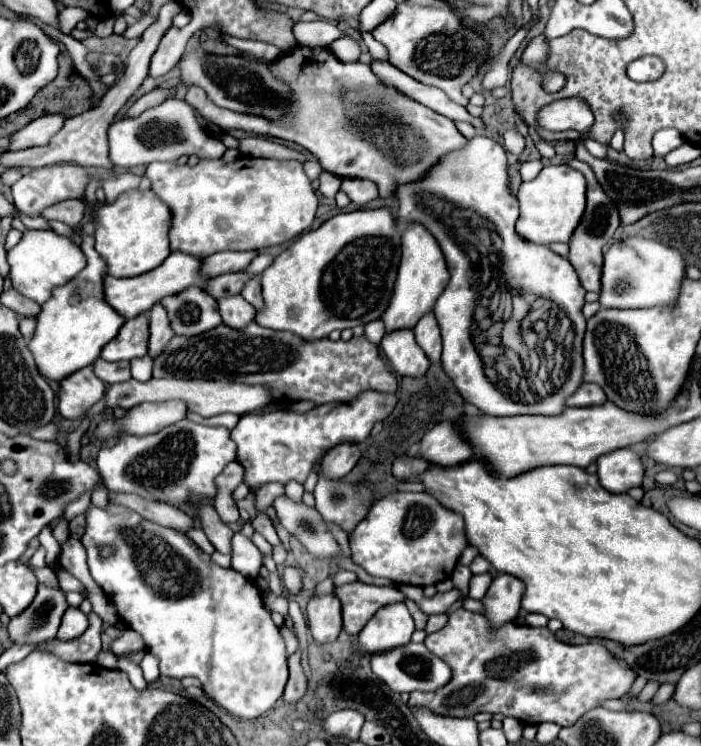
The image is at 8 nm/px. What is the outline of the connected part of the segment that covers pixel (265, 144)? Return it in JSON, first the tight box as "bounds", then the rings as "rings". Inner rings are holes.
{"bounds":[240,138,307,163],"rings":[[[244,138],[240,140],[240,152],[244,156],[254,158],[274,158],[274,160],[298,160],[301,163],[307,161],[306,157],[284,144],[278,144],[270,138]]]}

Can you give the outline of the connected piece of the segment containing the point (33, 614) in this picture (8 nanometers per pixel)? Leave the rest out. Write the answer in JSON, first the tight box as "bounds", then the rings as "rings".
{"bounds":[8,584,68,644],"rings":[[[40,584],[34,602],[24,610],[24,614],[10,620],[8,634],[18,644],[40,644],[42,640],[52,640],[56,638],[66,608],[68,602],[62,590],[52,590]]]}

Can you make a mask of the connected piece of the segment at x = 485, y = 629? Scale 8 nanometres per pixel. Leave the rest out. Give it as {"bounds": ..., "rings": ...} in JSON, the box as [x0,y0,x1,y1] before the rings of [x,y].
{"bounds":[408,608,636,726],"rings":[[[464,608],[450,612],[448,624],[442,630],[428,634],[424,644],[452,668],[452,680],[448,682],[448,686],[432,694],[412,692],[408,708],[428,706],[428,710],[450,718],[474,718],[478,712],[492,712],[514,716],[524,724],[556,722],[560,726],[572,726],[584,712],[596,708],[602,700],[622,698],[636,678],[634,670],[630,670],[624,660],[614,658],[600,642],[570,646],[558,642],[548,628],[518,626],[514,622],[494,628],[486,616],[468,612]]]}

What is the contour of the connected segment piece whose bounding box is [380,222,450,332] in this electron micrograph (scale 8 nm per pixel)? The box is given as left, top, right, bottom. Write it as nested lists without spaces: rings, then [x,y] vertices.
[[[408,224],[402,230],[402,258],[396,274],[396,286],[392,290],[392,302],[388,302],[388,310],[384,310],[384,314],[380,316],[386,326],[386,332],[414,328],[416,322],[432,310],[434,302],[444,292],[448,280],[448,266],[436,238],[428,230],[424,230],[422,224]]]

